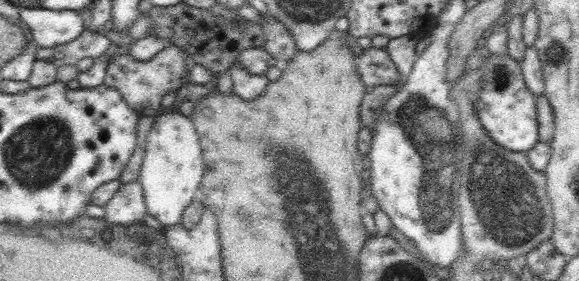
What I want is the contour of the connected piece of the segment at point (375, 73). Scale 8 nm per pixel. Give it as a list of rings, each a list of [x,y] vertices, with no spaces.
[[[370,46],[364,49],[362,56],[356,56],[354,62],[367,89],[382,83],[398,84],[400,80],[401,72],[388,56],[386,48]]]

